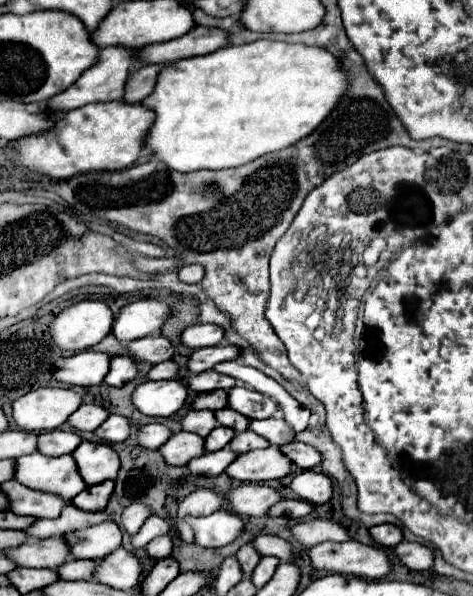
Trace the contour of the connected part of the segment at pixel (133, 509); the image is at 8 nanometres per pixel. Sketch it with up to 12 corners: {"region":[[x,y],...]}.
{"region":[[135,502],[127,506],[121,524],[133,536],[151,516],[149,506]]}

